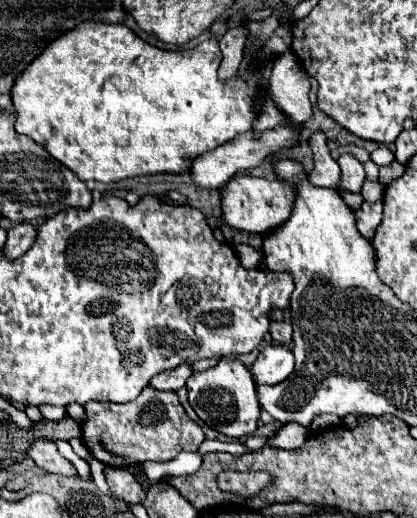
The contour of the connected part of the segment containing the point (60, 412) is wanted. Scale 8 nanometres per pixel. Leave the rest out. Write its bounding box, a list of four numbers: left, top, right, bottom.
[40,405,66,421]

